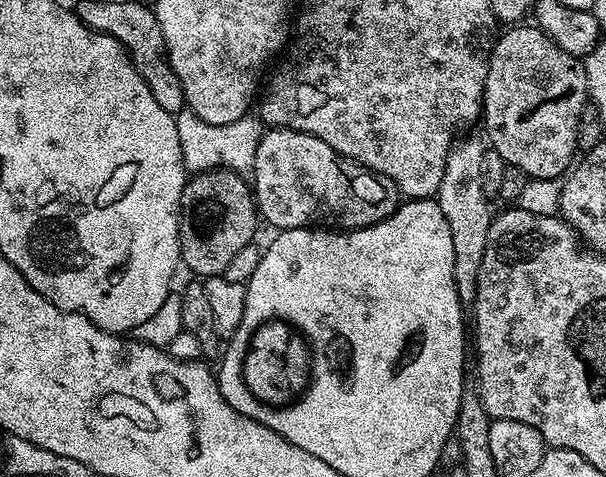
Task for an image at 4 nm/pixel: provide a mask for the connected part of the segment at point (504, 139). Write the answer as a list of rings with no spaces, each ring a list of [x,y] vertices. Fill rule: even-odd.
[[[524,26],[509,27],[512,29],[493,43],[492,52],[488,55],[482,125],[488,131],[486,140],[491,151],[493,148],[505,160],[505,165],[522,170],[534,180],[555,180],[573,167],[578,156],[579,115],[590,100],[584,60],[554,46],[554,42],[539,28],[520,27]]]

